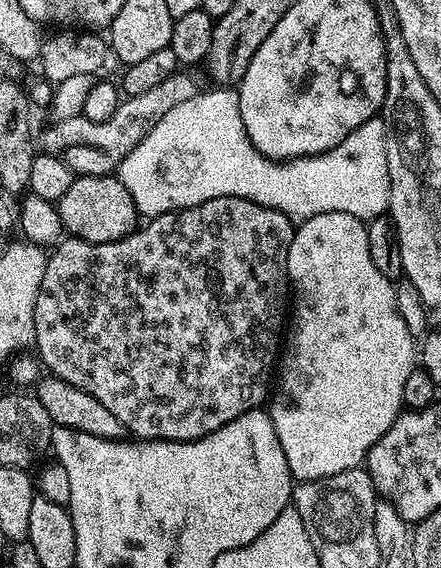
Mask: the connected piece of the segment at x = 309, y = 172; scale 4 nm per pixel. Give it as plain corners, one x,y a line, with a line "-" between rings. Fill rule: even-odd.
212,86
209,92
208,89
202,90
199,95
190,98
190,102
182,102
181,105
174,106
174,110
169,110
162,118
162,122
158,122
158,126
154,126
154,130
150,130
150,134
146,134
146,138
142,138
142,142
138,142
138,146
134,146
134,150
130,150
130,154
126,154
126,158
121,162
118,169
118,179
122,182
122,186
126,186
126,190
130,192
130,198
134,198
137,213
144,218
175,212
178,208
198,206
202,202
210,202
214,198
233,196
234,198
246,198
255,204
278,210
282,214
286,214
289,220
293,222
309,220
314,218
314,214
330,214
331,212
350,214
354,218
367,222
375,216
383,216
388,212
388,199
390,198
390,170
386,162
386,130
384,129
383,119
373,118
366,121
365,124
358,126
350,134
346,134
346,138
342,138
342,142
338,142
338,146
334,146
317,156
300,156
296,160
285,160
283,162
271,160
268,156
262,155
250,142
250,138
246,134
246,126
242,126
240,94
232,86

